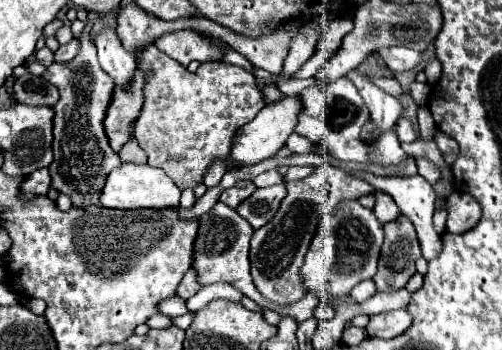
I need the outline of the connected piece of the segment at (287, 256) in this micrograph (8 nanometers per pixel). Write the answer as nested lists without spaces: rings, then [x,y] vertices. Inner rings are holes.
[[[332,165],[314,167],[314,171],[306,179],[286,183],[286,189],[288,195],[282,199],[278,213],[270,219],[270,223],[254,231],[250,247],[250,273],[256,289],[266,301],[282,307],[300,301],[308,293],[302,283],[300,269],[304,265],[304,255],[310,247],[310,241],[318,229],[320,217],[334,211],[342,201],[374,193],[372,185]]]

